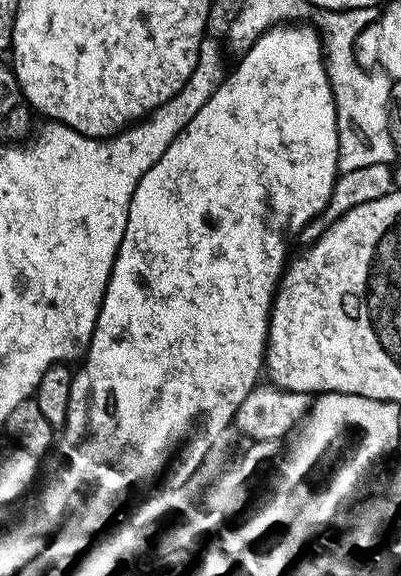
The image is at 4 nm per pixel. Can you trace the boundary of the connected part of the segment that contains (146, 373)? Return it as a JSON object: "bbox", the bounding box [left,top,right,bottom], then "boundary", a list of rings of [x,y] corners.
{"bbox":[59,23,339,534],"boundary":[[[282,23],[274,25],[272,29],[268,29],[263,36],[255,39],[255,43],[246,53],[240,54],[237,66],[232,66],[231,72],[226,76],[224,83],[215,91],[215,95],[211,95],[211,99],[207,99],[207,103],[203,103],[203,108],[195,115],[195,119],[191,119],[191,123],[187,123],[187,127],[183,127],[183,131],[171,143],[171,147],[167,147],[167,151],[163,151],[163,155],[151,167],[151,171],[147,171],[147,175],[143,175],[143,179],[139,179],[139,183],[135,187],[135,195],[131,195],[131,207],[127,215],[127,227],[123,231],[123,239],[119,243],[119,251],[117,258],[113,264],[113,270],[109,276],[109,286],[105,292],[105,298],[101,304],[99,311],[99,319],[95,323],[95,331],[91,335],[91,343],[89,348],[83,354],[83,360],[80,362],[81,370],[78,368],[73,375],[71,383],[71,399],[69,400],[69,410],[67,411],[67,419],[65,427],[59,437],[59,449],[61,445],[61,453],[65,456],[65,474],[60,474],[59,485],[63,490],[64,496],[69,497],[69,505],[77,512],[80,528],[88,531],[90,534],[101,533],[108,525],[113,525],[116,521],[126,521],[129,525],[134,525],[137,529],[145,529],[148,525],[153,525],[156,521],[161,521],[173,509],[173,504],[181,497],[181,492],[189,485],[189,480],[196,475],[201,469],[201,464],[210,460],[211,454],[218,448],[219,442],[226,436],[225,428],[233,425],[233,416],[235,411],[239,411],[239,403],[243,403],[243,399],[247,399],[247,395],[251,395],[251,391],[259,383],[257,376],[262,376],[263,366],[265,363],[265,346],[269,340],[269,312],[273,310],[273,295],[277,292],[277,283],[281,280],[283,270],[287,265],[287,256],[285,257],[285,232],[289,229],[289,221],[293,221],[294,230],[300,231],[314,221],[322,211],[325,210],[327,199],[331,199],[331,191],[333,185],[337,182],[337,156],[339,155],[339,131],[337,130],[337,112],[335,111],[335,99],[333,98],[333,88],[329,82],[329,76],[325,70],[325,50],[323,48],[323,38],[316,28],[309,23]]]}

